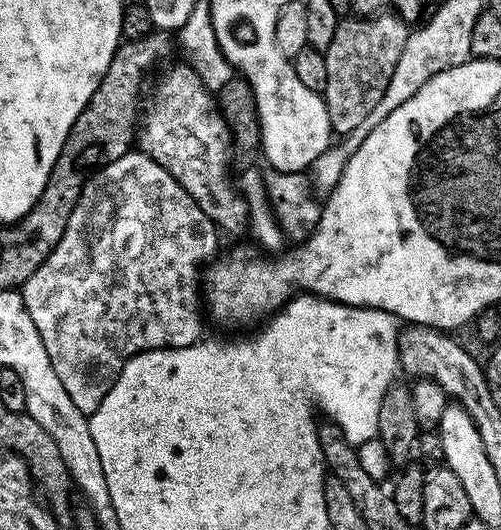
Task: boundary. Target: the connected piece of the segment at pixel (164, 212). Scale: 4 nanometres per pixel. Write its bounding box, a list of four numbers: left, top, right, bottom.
[20,152,220,415]

